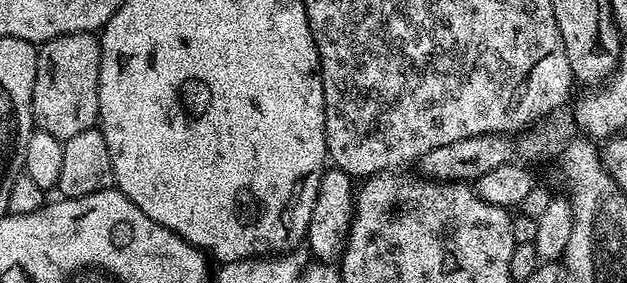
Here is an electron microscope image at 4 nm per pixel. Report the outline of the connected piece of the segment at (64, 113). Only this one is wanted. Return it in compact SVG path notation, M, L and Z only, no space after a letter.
M76 32L47 40L37 53L33 87L33 123L62 142L83 134L98 123L101 42L92 32Z

